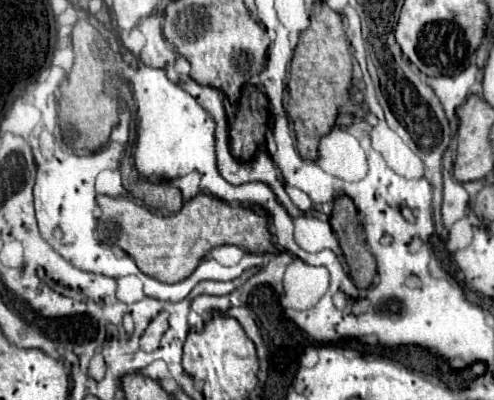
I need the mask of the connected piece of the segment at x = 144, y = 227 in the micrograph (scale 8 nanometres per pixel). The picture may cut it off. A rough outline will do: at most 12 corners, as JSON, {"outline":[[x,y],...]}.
{"outline":[[198,193],[170,217],[98,197],[98,237],[158,281],[214,247],[274,253],[266,219]]}

